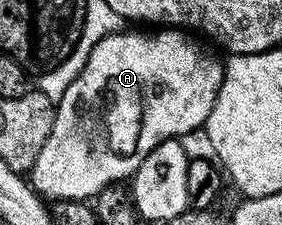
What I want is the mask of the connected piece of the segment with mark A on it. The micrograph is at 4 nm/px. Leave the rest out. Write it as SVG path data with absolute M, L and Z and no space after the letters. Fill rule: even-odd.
M161 27L156 31L149 31L149 34L128 33L128 31L108 33L106 37L99 39L99 43L95 43L95 47L85 64L85 70L71 83L71 87L67 87L67 91L63 91L63 99L56 102L53 130L47 139L47 143L43 143L43 151L39 151L39 159L35 159L33 164L31 185L42 198L50 199L49 197L53 197L54 202L85 201L86 199L96 198L97 194L109 185L132 178L146 155L155 147L159 147L159 143L179 139L183 135L187 135L187 131L195 131L204 126L206 119L211 115L211 107L215 103L219 87L223 83L225 67L220 60L217 62L211 54L204 53L189 37L192 36L188 32L176 27Z

